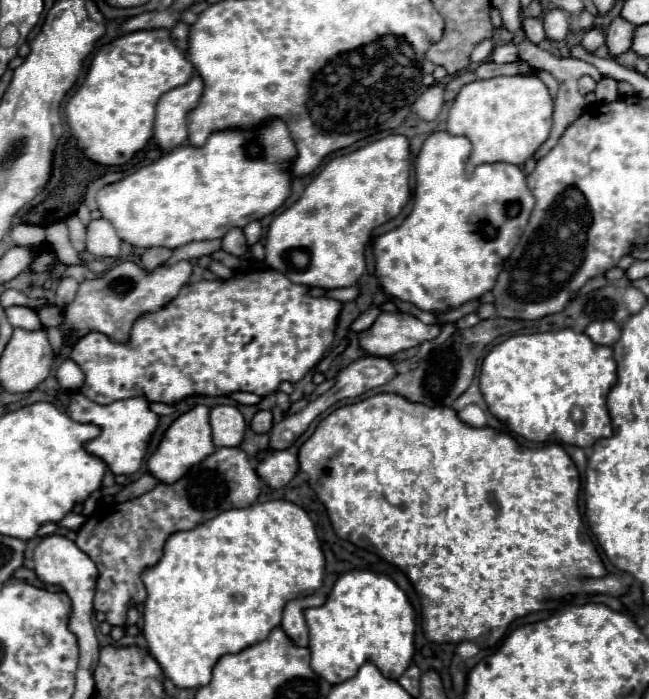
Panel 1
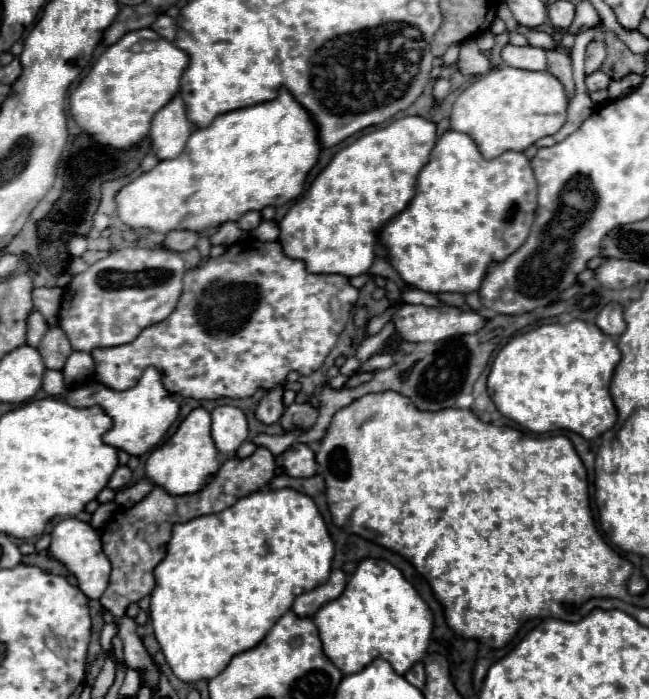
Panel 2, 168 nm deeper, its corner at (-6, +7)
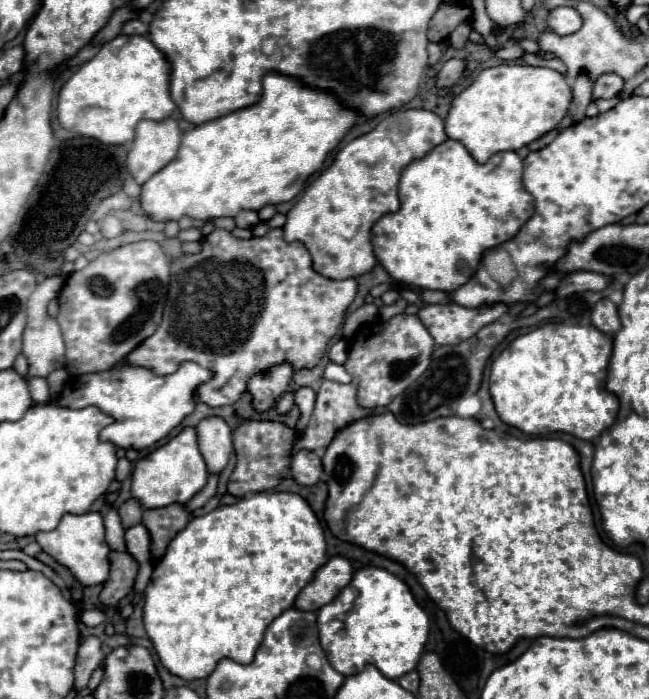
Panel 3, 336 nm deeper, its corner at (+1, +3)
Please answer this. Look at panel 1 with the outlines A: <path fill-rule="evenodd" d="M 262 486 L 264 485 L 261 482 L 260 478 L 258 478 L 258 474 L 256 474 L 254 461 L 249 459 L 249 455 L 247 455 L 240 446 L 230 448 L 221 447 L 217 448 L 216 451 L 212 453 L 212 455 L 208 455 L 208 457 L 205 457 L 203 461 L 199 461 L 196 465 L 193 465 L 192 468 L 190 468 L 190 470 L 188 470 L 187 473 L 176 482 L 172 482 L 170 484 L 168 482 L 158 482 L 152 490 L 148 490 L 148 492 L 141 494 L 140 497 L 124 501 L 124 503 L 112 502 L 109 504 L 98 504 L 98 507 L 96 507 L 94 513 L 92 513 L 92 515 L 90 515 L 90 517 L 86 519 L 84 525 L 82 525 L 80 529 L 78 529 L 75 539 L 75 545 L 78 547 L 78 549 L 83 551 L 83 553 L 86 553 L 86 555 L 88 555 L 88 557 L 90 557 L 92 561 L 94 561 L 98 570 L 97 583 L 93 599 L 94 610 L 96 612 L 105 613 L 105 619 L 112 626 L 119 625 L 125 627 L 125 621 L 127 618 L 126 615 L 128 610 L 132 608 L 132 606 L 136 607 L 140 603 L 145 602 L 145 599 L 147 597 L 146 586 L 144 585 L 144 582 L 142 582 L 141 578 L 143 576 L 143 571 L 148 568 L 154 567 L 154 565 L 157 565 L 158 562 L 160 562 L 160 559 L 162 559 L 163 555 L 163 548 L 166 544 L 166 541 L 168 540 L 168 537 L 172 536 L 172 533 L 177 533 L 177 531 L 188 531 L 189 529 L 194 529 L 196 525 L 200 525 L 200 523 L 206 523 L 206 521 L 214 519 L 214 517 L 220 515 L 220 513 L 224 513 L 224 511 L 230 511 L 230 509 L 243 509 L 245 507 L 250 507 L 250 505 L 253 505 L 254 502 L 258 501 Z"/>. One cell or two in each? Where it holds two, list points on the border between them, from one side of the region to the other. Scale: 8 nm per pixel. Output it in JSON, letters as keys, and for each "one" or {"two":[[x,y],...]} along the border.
{"A":"one"}

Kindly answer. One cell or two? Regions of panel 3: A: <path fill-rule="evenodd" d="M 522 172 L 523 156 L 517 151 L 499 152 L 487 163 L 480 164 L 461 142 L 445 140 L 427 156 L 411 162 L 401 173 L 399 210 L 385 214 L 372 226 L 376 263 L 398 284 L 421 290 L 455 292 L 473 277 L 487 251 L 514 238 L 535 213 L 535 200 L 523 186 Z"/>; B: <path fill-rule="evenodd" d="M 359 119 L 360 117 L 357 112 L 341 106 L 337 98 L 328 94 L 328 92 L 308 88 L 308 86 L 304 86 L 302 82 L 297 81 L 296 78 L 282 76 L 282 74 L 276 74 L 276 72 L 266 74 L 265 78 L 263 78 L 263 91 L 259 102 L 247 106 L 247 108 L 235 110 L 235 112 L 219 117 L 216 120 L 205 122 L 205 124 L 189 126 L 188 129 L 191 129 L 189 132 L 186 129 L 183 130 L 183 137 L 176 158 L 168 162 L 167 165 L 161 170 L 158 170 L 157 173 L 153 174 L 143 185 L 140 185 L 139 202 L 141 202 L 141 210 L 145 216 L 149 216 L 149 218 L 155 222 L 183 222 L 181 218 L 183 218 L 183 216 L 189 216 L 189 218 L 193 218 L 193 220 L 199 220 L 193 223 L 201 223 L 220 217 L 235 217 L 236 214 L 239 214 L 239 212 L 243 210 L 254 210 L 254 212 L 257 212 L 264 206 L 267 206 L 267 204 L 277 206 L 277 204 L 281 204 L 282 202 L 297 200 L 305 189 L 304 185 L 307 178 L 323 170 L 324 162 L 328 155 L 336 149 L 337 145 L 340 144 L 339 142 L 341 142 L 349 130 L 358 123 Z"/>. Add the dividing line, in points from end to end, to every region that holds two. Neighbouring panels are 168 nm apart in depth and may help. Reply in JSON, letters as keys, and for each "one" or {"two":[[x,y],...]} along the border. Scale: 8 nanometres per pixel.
{"A":"one","B":"one"}

